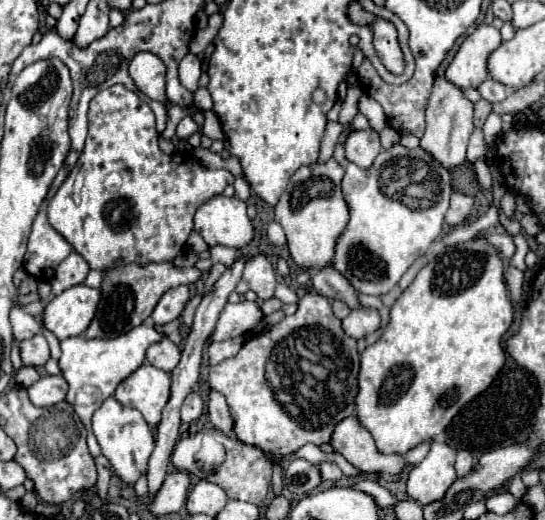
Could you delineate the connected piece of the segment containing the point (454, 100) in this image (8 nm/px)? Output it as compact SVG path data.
M438 75L426 109L426 131L420 139L420 147L430 155L434 155L434 159L438 159L446 169L458 167L466 161L466 145L472 129L474 129L472 103L464 97L464 93L458 87L454 87L452 83L446 83L446 77Z

